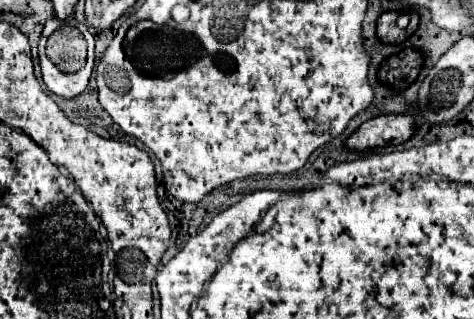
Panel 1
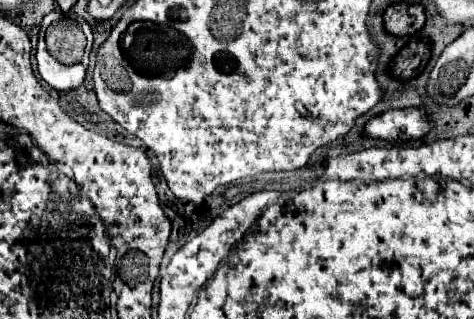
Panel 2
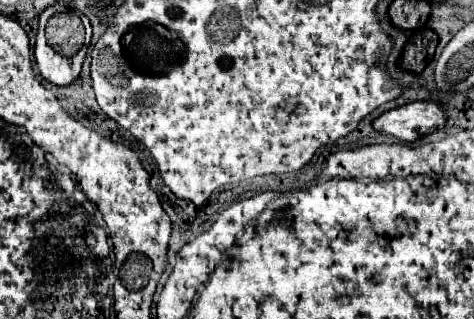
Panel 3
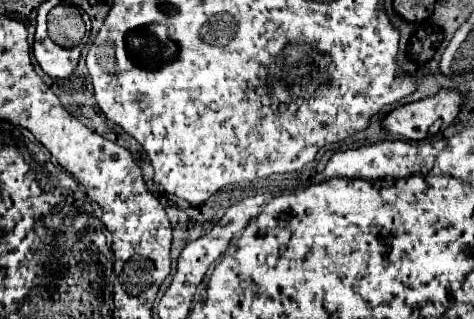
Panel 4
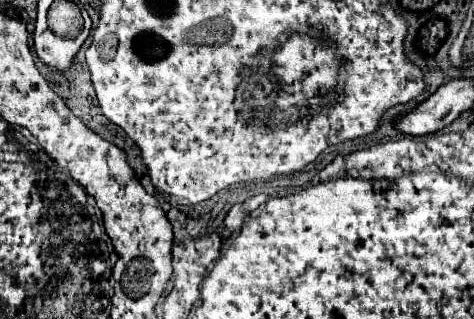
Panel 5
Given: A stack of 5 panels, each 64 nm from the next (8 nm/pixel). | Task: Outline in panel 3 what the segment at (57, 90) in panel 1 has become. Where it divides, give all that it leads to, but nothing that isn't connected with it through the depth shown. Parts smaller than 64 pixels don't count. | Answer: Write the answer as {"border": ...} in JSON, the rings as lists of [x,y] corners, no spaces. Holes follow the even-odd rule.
{"border":[[[40,14],[40,24],[38,24],[38,38],[36,38],[36,48],[34,48],[34,56],[36,56],[36,64],[40,68],[40,74],[54,86],[68,86],[72,84],[82,70],[82,62],[86,56],[86,48],[82,48],[76,56],[72,58],[64,58],[60,54],[56,54],[44,38],[44,16]]]}

